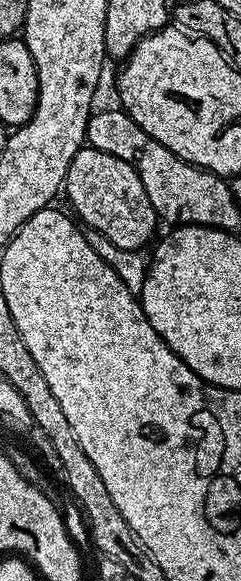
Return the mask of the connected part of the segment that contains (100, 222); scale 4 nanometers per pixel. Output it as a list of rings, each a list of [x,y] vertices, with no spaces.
[[[84,147],[75,154],[71,162],[71,170],[67,170],[67,178],[63,189],[64,195],[69,195],[77,216],[89,228],[94,228],[99,235],[115,248],[122,248],[124,252],[136,252],[144,249],[144,244],[153,236],[153,231],[159,225],[157,211],[151,206],[151,198],[147,198],[147,190],[143,190],[143,182],[139,178],[137,169],[131,167],[123,158],[115,158],[103,150]]]

